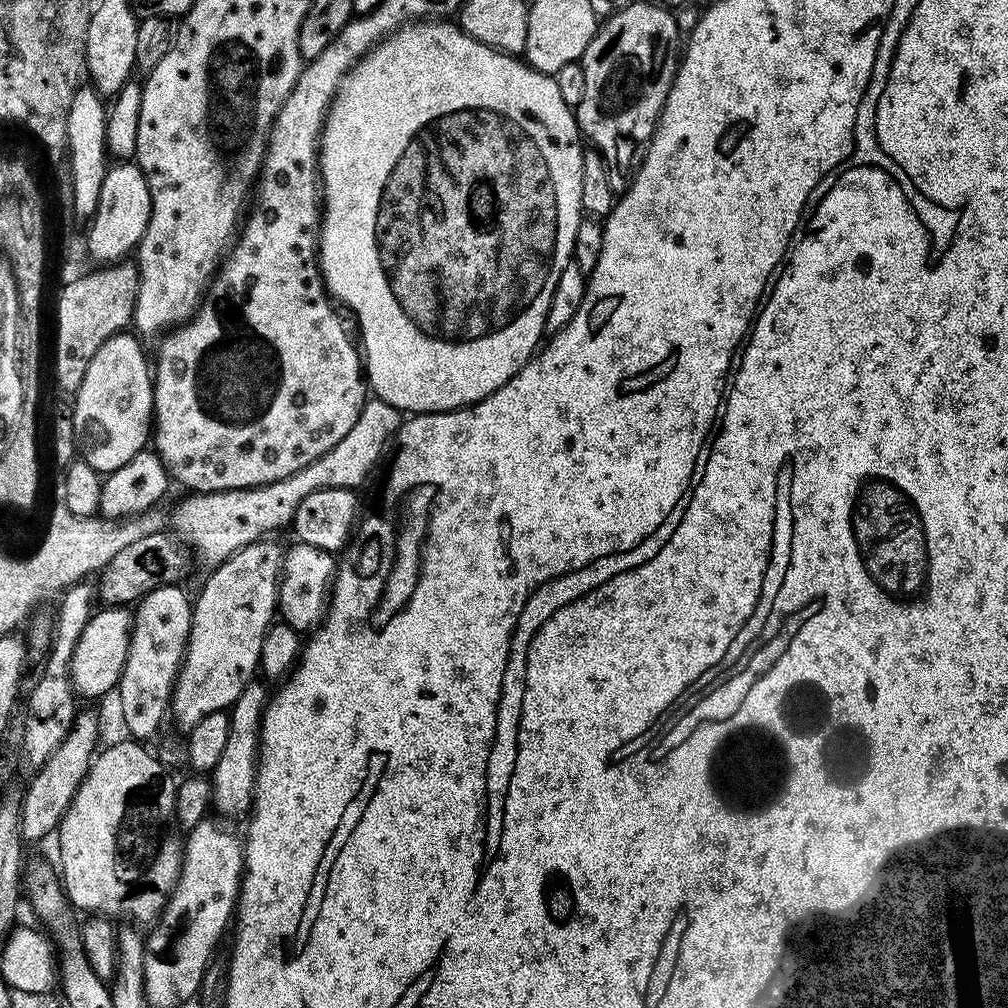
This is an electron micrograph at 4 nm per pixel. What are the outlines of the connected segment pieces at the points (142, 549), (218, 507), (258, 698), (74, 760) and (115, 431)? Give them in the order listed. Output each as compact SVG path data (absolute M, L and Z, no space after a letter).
M167 531L155 532L146 538L138 538L138 542L130 542L130 546L125 546L124 549L118 550L118 554L114 554L114 558L110 558L110 562L106 562L106 566L99 573L100 588L98 584L98 596L104 599L103 603L108 606L132 606L137 600L142 599L146 594L150 594L150 590L161 588L163 584L180 584L183 581L183 576L188 572L188 558L190 560L190 552L187 547L175 535L169 534Z
M379 398L365 399L362 414L358 414L358 422L354 422L354 430L350 430L334 450L310 462L310 466L298 470L298 474L290 474L278 482L225 492L185 495L188 497L170 512L171 531L187 545L195 559L197 556L205 564L205 569L214 569L238 550L265 539L275 528L287 529L294 518L294 510L298 510L298 505L309 494L314 494L314 490L359 489L359 484L379 462L384 447L399 432L401 423L400 409L390 406L390 402Z
M253 682L246 686L246 690L242 690L242 694L238 694L238 698L227 709L229 730L226 734L226 746L222 749L222 756L218 759L217 764L210 771L210 783L212 786L212 802L211 811L221 812L224 816L236 820L239 816L247 817L252 810L252 795L254 794L254 786L256 785L256 762L260 755L260 723L264 717L264 707L270 699L270 692L263 688L265 685L260 682Z
M77 711L72 719L68 736L56 747L54 754L47 756L43 764L35 769L32 781L24 788L24 797L20 803L20 839L44 840L59 829L62 818L84 780L88 767L97 755L96 743L100 740L100 720L92 712Z
M130 332L116 333L99 347L90 366L74 393L74 410L71 411L76 443L81 459L95 468L96 472L107 474L124 466L134 454L145 449L147 438L152 432L153 413L153 379L150 364L146 362L141 346L141 339Z

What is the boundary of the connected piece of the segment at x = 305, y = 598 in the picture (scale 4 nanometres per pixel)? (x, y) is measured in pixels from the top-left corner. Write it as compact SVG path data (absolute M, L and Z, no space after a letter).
M299 542L287 545L280 561L280 585L276 595L278 616L283 623L301 634L311 633L319 625L324 618L337 563L333 553L318 550L318 546L306 546Z

